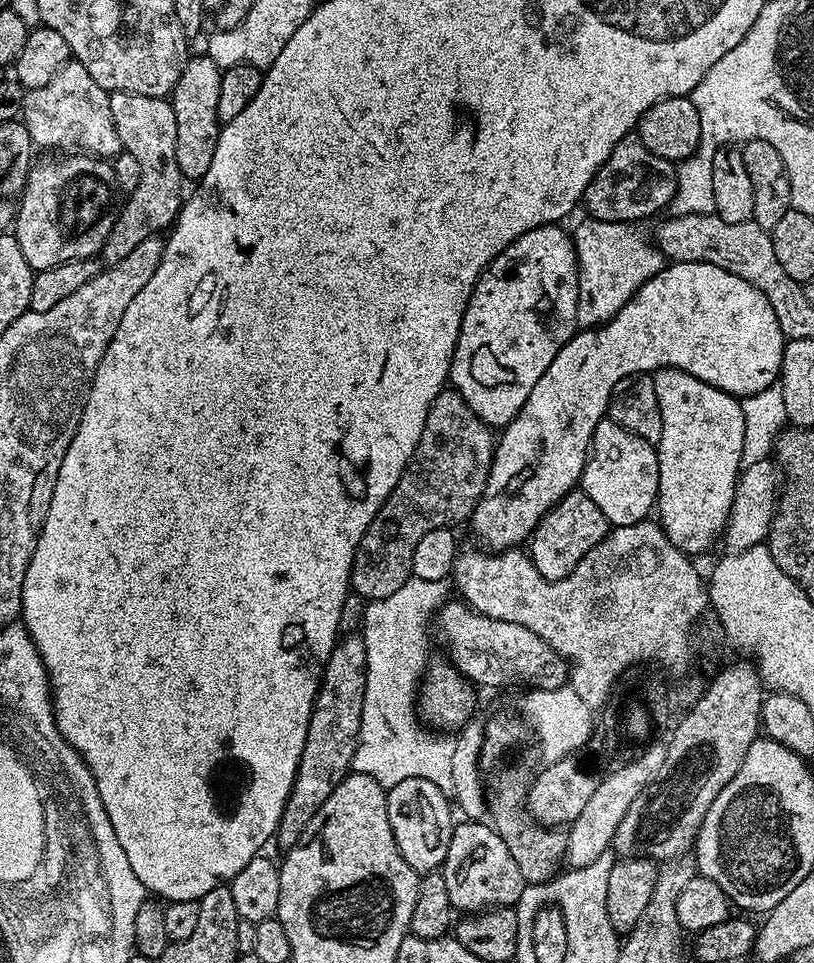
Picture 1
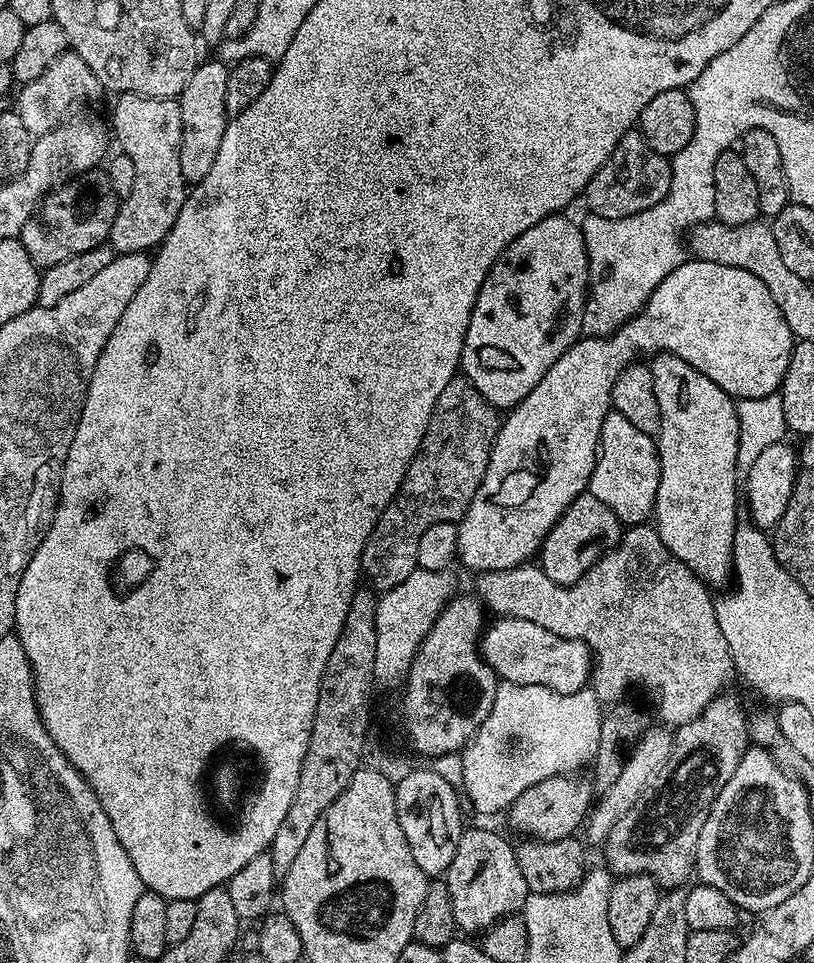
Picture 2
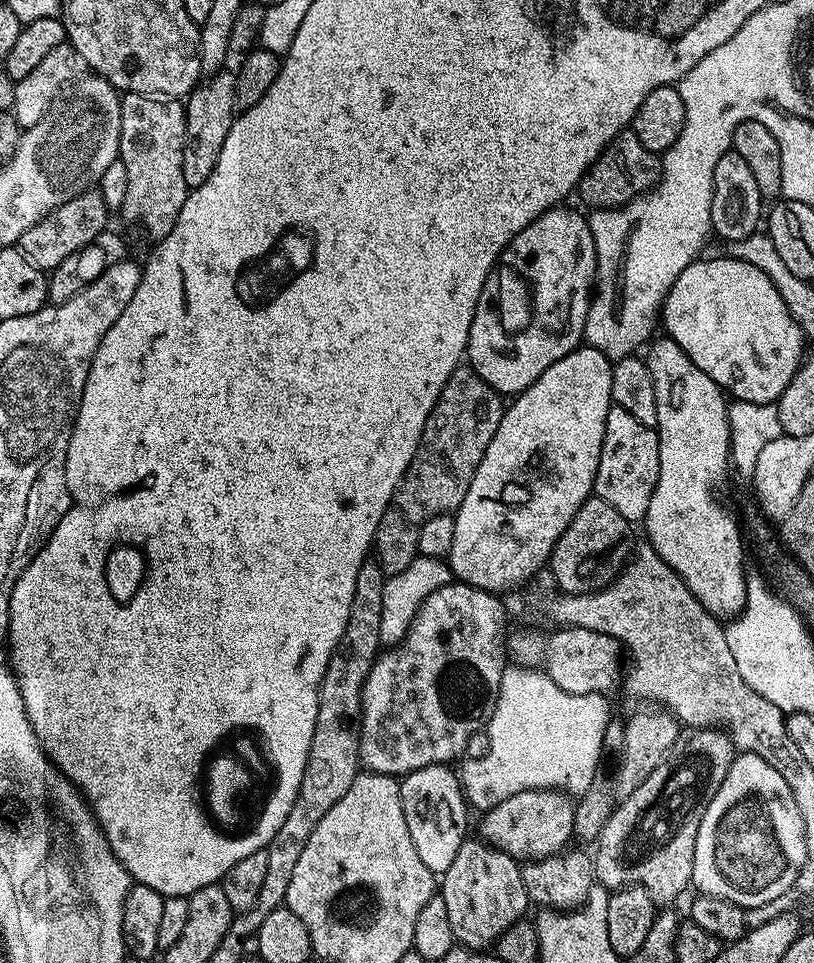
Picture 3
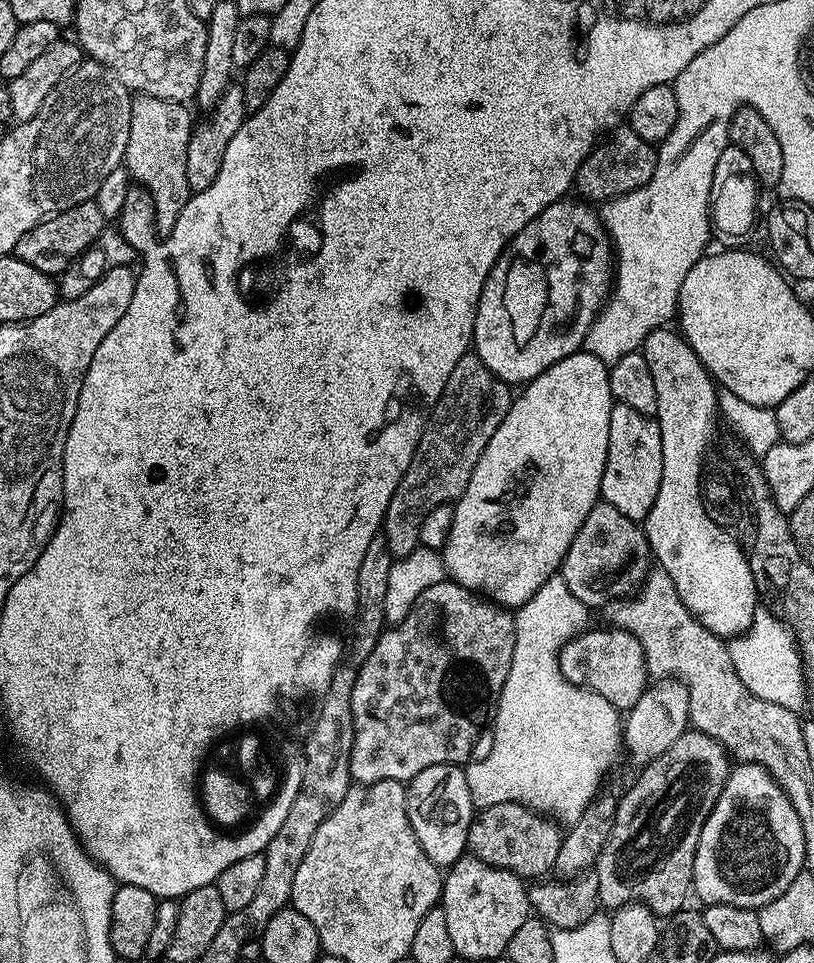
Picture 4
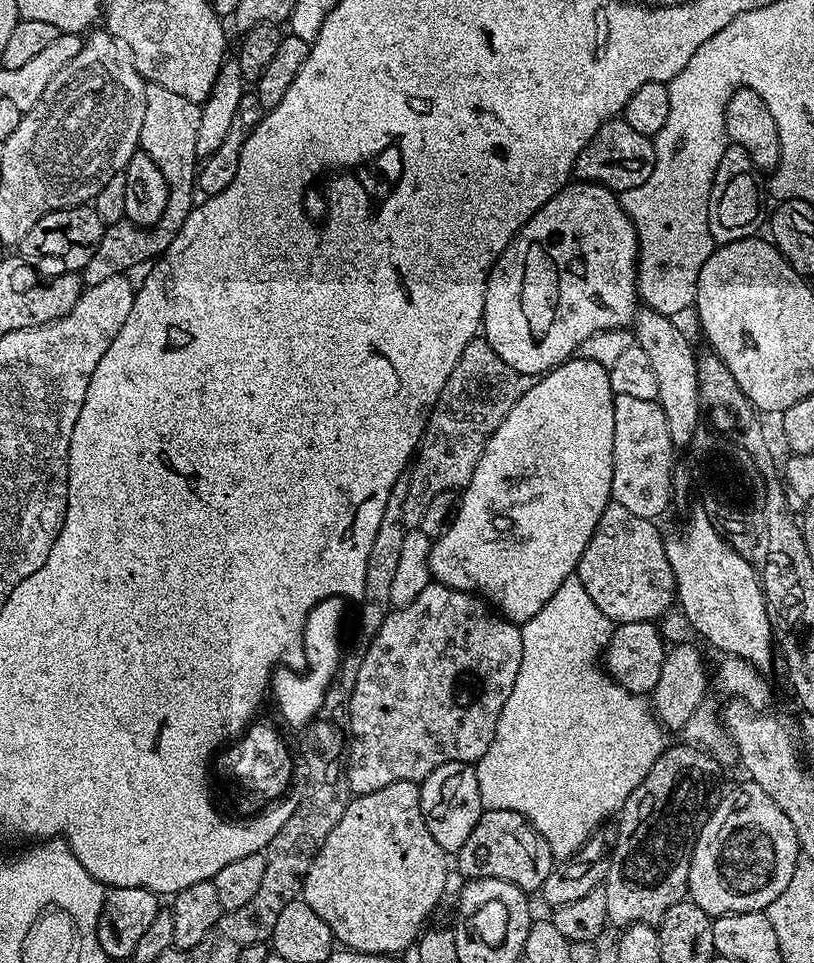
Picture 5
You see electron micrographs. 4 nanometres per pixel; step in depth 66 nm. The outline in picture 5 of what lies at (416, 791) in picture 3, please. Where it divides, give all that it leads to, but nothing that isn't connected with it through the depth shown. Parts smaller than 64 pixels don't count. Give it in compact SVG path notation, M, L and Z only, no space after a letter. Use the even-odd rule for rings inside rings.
M446 762L438 766L438 770L431 772L420 784L420 809L422 818L426 822L426 830L430 830L434 842L442 846L445 854L456 853L462 846L462 842L470 838L470 830L474 830L474 826L480 821L481 812L485 811L482 798L478 794L478 774L475 767L466 762Z

